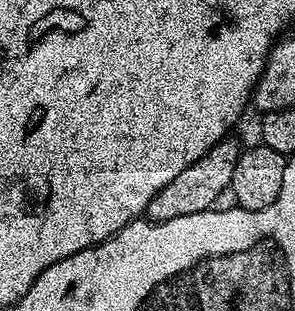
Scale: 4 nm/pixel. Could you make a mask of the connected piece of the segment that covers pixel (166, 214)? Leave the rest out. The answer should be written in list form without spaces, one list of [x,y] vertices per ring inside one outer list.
[[[229,137],[222,140],[214,149],[210,149],[194,165],[182,169],[166,189],[159,191],[150,201],[146,215],[151,222],[174,221],[174,217],[190,217],[194,213],[211,211],[215,208],[218,197],[223,191],[229,190],[234,177],[234,169],[238,165],[238,159],[242,150],[241,144],[235,143],[235,138]]]

